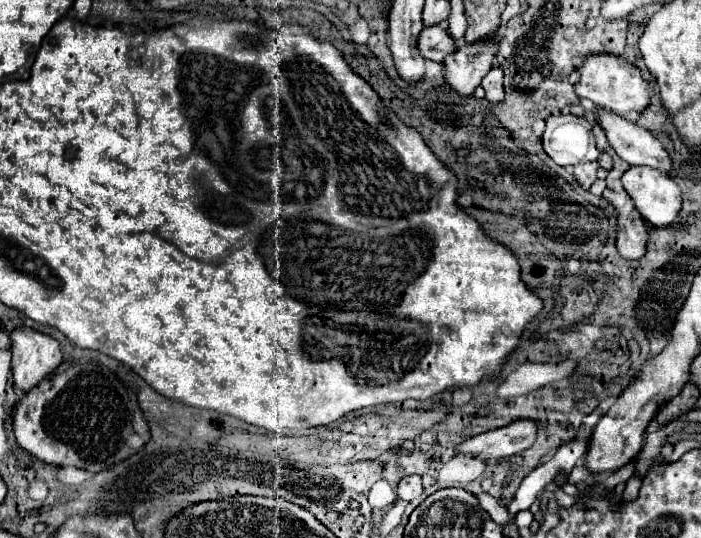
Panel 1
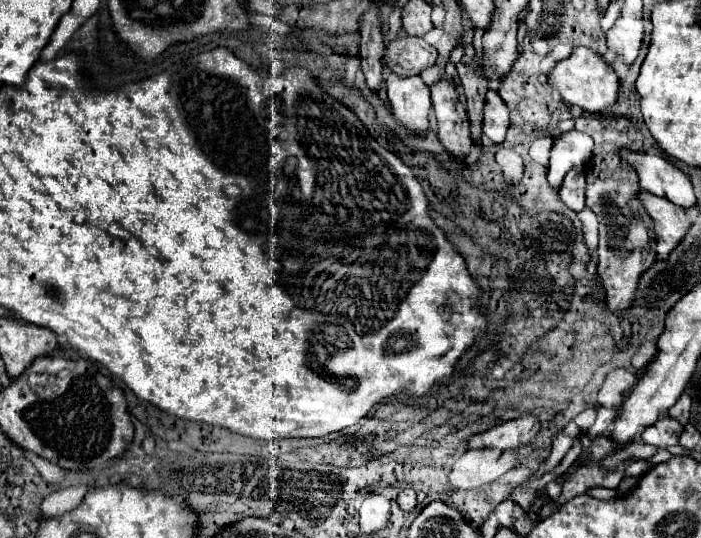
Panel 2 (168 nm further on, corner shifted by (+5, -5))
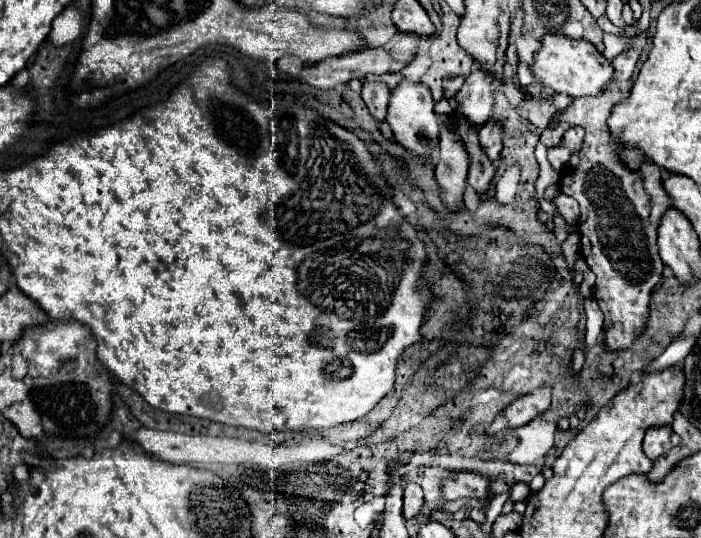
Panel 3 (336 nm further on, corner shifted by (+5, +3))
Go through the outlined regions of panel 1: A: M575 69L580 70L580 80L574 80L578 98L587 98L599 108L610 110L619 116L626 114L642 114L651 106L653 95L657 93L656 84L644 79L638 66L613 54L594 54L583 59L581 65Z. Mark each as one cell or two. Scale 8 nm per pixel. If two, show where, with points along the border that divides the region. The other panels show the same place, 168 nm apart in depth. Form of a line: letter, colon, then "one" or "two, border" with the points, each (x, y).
A: one

